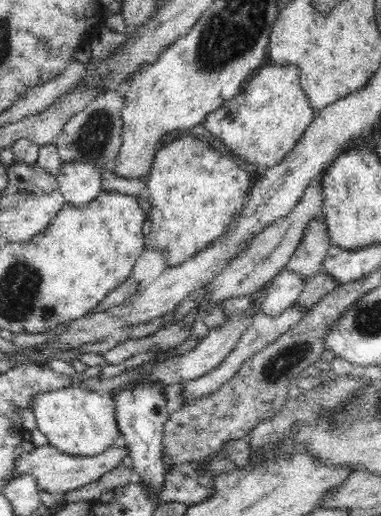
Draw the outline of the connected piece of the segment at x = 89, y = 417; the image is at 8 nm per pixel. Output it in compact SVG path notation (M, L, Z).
M72 384L54 391L37 393L31 399L29 408L34 412L37 428L46 435L49 444L68 454L98 455L110 445L122 442L113 399L106 395L98 395Z

